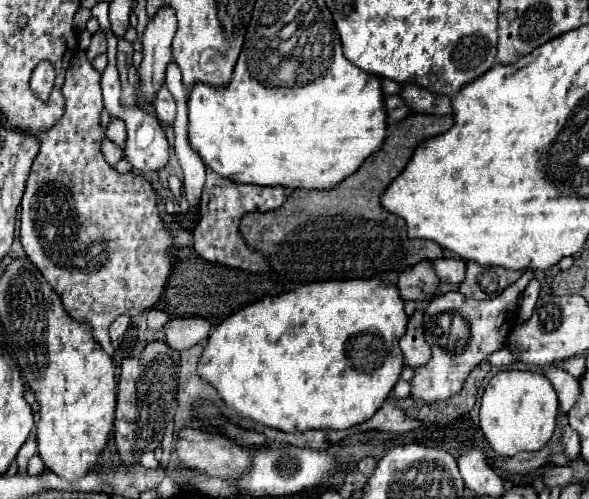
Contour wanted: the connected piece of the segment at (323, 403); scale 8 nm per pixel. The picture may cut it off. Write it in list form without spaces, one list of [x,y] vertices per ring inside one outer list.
[[[349,279],[349,281],[313,281],[299,285],[293,291],[287,291],[277,297],[265,297],[253,305],[243,307],[235,315],[227,317],[221,325],[217,325],[211,335],[209,343],[205,345],[205,351],[199,359],[199,375],[207,379],[223,397],[227,405],[231,405],[239,415],[249,417],[257,423],[263,423],[273,429],[281,429],[285,433],[301,433],[307,429],[349,429],[353,425],[359,425],[367,419],[371,419],[381,405],[387,401],[391,389],[399,381],[399,375],[405,367],[403,353],[399,349],[399,339],[405,335],[409,315],[405,313],[405,303],[397,291],[397,285],[385,283],[381,279]]]

